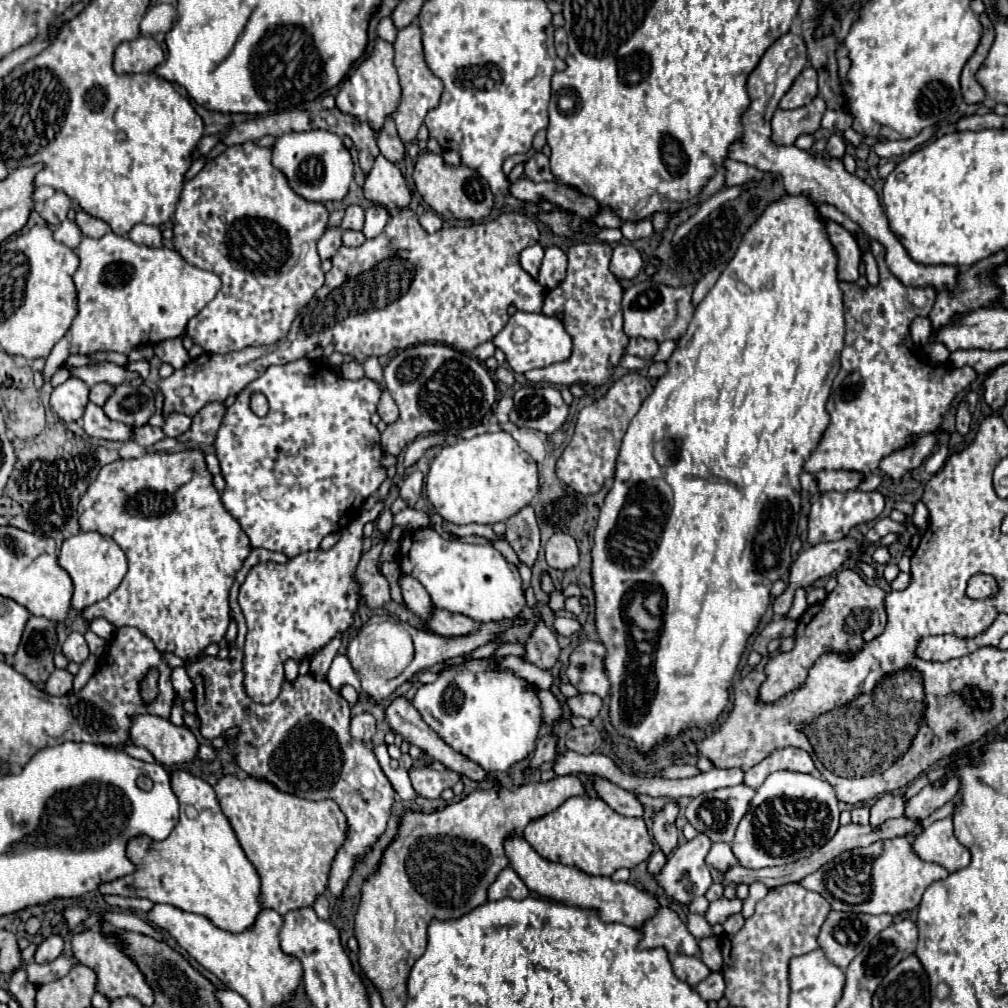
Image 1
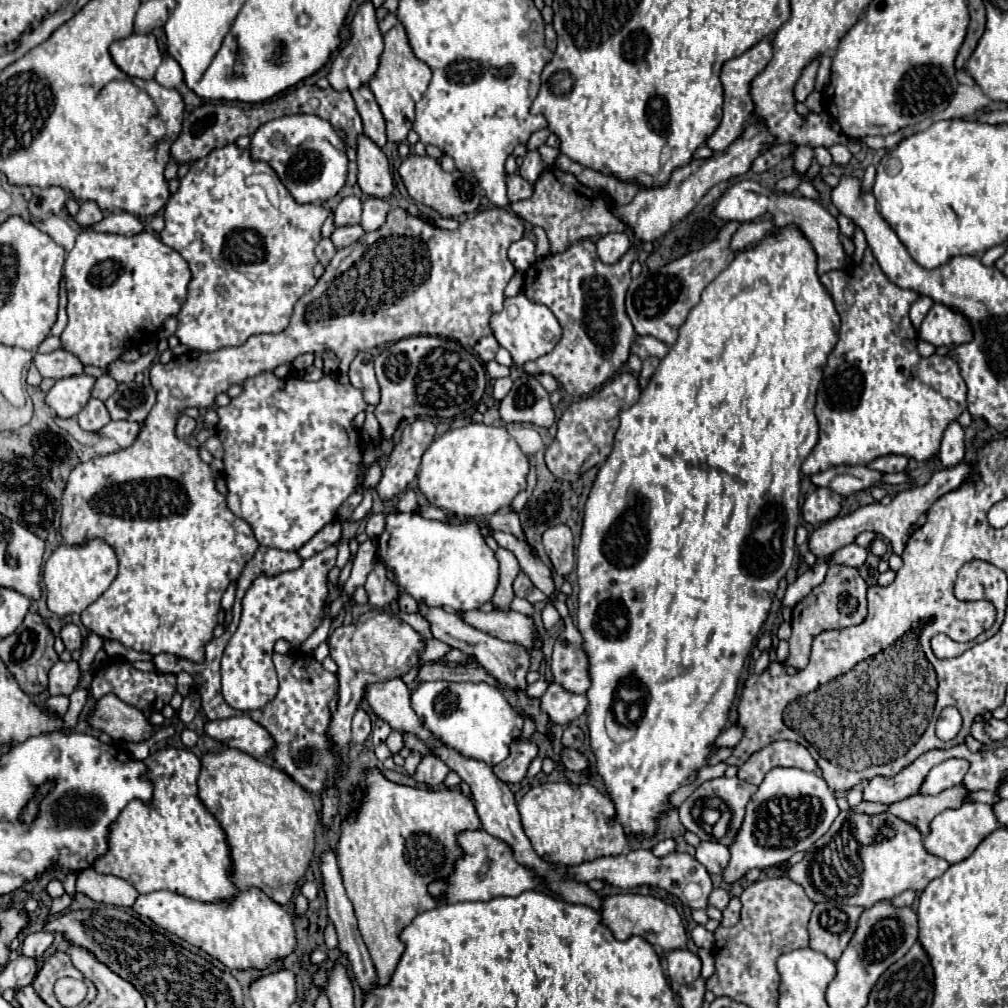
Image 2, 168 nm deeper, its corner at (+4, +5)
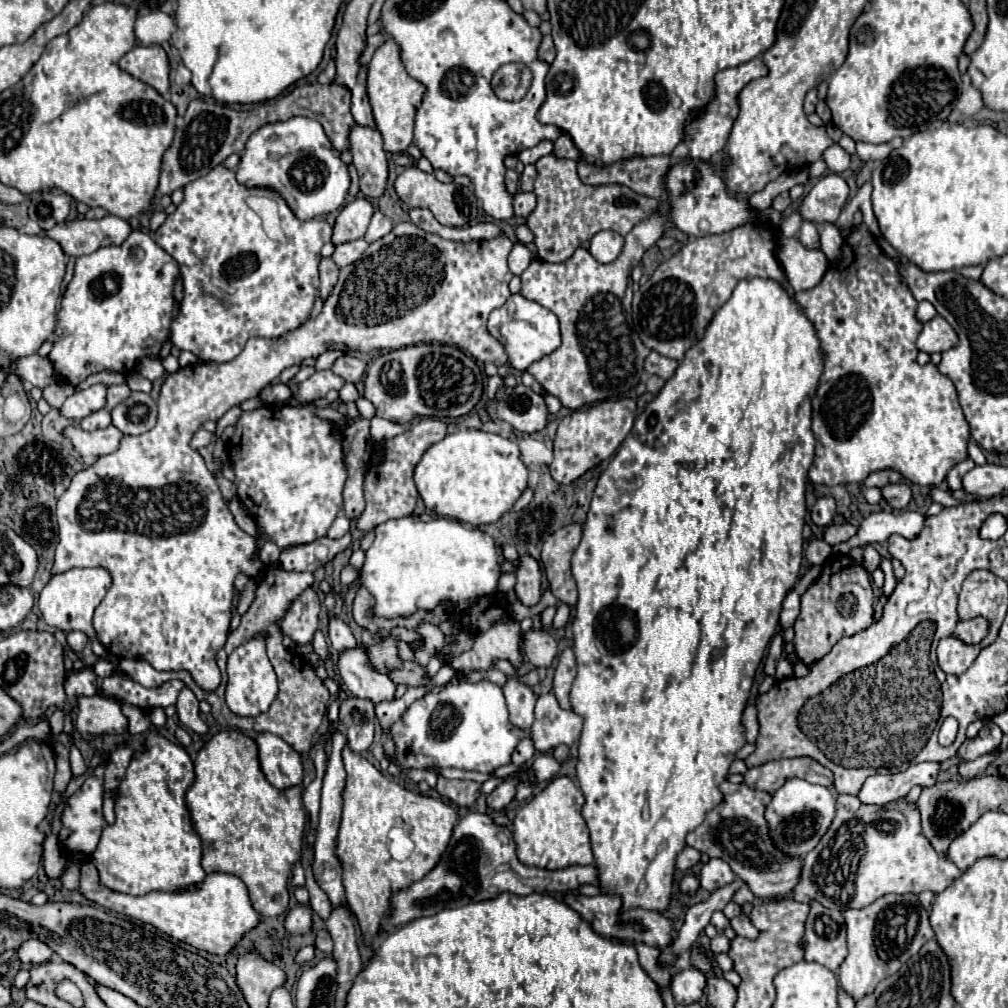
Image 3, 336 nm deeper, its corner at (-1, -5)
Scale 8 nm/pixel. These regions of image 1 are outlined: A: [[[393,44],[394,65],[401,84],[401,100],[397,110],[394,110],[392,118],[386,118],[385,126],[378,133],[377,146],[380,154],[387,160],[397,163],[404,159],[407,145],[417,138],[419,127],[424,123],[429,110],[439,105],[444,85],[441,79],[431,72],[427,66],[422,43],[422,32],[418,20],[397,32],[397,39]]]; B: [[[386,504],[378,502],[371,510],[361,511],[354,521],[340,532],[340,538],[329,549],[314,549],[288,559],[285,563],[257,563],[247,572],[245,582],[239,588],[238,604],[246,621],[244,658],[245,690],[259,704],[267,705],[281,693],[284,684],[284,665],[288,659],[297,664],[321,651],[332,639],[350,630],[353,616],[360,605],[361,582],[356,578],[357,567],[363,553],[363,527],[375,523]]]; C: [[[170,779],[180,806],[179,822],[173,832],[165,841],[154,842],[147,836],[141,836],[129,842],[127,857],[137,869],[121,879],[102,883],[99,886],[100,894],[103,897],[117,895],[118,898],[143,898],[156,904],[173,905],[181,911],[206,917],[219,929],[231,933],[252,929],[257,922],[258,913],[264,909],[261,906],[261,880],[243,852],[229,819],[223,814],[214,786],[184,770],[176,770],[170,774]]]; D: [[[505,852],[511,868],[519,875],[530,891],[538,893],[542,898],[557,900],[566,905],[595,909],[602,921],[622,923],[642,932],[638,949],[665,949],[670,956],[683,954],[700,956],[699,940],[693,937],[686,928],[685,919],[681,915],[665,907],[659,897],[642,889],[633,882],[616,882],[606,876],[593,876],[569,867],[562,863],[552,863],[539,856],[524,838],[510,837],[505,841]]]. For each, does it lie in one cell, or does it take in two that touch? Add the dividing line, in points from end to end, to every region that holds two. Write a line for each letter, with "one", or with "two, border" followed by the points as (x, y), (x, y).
A: two, border (392, 118), (398, 137), (406, 145)
B: one
C: one
D: two, border (661, 903), (657, 911), (640, 930)

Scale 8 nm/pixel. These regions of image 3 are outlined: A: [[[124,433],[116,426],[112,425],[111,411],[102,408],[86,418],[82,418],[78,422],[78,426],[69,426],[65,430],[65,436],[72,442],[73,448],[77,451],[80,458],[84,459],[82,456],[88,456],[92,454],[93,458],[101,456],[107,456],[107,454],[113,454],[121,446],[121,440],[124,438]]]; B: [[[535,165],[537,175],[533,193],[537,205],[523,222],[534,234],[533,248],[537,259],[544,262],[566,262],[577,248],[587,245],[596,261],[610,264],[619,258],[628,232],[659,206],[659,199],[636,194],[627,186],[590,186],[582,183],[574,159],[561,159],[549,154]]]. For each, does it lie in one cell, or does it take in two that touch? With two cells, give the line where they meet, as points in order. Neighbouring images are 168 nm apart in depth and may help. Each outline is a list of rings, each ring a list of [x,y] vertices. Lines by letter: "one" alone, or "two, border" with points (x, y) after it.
A: two, border (111, 425), (93, 430), (86, 430), (77, 426)
B: two, border (623, 237), (617, 231), (602, 229), (588, 241), (587, 245)

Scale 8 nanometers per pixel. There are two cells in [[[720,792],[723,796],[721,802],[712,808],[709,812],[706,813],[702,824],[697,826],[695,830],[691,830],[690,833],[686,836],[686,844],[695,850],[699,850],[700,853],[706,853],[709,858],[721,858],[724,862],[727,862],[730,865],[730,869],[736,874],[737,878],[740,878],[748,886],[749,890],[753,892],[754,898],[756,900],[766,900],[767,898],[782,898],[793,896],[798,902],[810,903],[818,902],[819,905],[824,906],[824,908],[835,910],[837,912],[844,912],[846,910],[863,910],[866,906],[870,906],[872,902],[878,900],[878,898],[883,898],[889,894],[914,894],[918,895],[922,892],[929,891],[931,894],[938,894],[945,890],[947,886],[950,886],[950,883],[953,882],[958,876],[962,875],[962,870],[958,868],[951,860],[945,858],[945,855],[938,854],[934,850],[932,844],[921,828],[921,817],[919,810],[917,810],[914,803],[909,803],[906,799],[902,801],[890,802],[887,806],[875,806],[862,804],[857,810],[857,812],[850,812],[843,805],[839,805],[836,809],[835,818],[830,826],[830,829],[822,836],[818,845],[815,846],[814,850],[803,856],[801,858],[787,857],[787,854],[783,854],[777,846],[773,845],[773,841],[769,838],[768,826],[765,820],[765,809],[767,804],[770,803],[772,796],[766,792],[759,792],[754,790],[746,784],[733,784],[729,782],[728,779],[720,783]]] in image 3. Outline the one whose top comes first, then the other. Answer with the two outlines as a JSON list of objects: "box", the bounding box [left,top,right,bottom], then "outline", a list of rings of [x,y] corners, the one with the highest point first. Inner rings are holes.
[{"box":[685,779,803,900],"outline":[[[728,779],[720,783],[719,789],[723,796],[721,802],[706,813],[700,826],[688,833],[685,839],[686,844],[695,850],[699,850],[700,853],[706,853],[709,858],[721,858],[724,862],[727,862],[736,877],[742,879],[749,890],[753,892],[756,900],[792,896],[795,883],[799,882],[803,859],[787,857],[787,854],[783,854],[769,838],[765,809],[772,799],[771,794],[754,790],[746,784],[733,784]]]},{"box":[792,799,962,912],"outline":[[[906,799],[890,802],[887,806],[862,804],[857,812],[850,812],[843,805],[836,809],[830,829],[822,836],[814,850],[803,856],[799,882],[795,883],[792,896],[798,902],[818,902],[824,908],[844,912],[863,910],[872,902],[889,894],[914,894],[929,891],[938,894],[945,890],[962,870],[945,855],[938,854],[921,828],[921,817],[914,803]]]}]

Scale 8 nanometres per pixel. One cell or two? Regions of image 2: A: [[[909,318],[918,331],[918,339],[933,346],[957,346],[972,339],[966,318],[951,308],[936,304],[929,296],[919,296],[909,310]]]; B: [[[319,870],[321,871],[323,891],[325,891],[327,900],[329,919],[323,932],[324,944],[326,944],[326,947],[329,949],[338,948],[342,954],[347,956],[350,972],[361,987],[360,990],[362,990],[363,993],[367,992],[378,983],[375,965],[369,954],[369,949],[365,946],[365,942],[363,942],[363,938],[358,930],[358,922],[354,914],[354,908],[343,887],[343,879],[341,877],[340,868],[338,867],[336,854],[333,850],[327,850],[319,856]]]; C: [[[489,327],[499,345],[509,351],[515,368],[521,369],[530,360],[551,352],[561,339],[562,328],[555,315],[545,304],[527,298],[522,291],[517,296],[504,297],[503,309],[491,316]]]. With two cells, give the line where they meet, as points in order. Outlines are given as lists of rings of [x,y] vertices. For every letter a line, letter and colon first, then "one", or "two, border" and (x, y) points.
A: two, border (934, 303), (924, 315), (917, 329)
B: two, border (329, 919), (336, 934), (338, 947)
C: one

